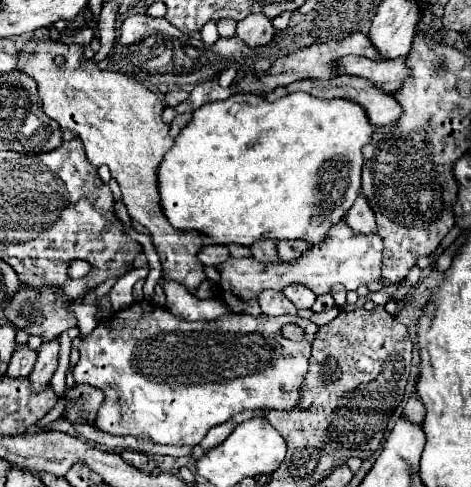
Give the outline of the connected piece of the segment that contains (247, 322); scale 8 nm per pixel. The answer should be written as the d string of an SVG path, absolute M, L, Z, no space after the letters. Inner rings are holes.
M147 299L143 301L135 301L131 303L127 309L121 309L117 313L113 313L109 319L103 319L95 331L87 337L81 337L81 347L79 347L79 363L73 369L73 379L77 385L91 385L97 387L105 393L103 405L97 411L95 417L95 427L103 433L109 435L137 435L137 437L145 437L151 439L153 443L161 443L161 445L189 445L195 447L203 441L203 437L207 435L207 431L219 423L225 423L231 419L231 415L241 413L241 411L255 411L255 409L263 409L263 411L293 411L297 407L299 401L299 393L301 393L301 383L303 377L307 375L309 369L309 355L311 355L311 343L315 339L317 333L317 325L311 323L309 319L299 319L297 315L283 315L283 317L269 317L269 315L259 315L259 317L251 317L251 315L223 315L219 319L213 321L185 321L179 315L173 315L169 309L159 307ZM285 323L295 323L301 325L303 329L303 339L301 341L289 341L285 337L279 335L279 327Z

